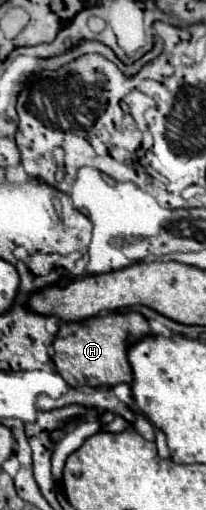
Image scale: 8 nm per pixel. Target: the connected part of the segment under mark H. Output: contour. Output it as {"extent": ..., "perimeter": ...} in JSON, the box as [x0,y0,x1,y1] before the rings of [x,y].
{"extent":[52,312,150,386],"perimeter":[[[112,312],[106,316],[94,316],[82,322],[64,322],[54,338],[52,362],[56,372],[68,382],[68,386],[116,386],[132,380],[132,368],[126,358],[126,350],[150,334],[146,318],[138,312]]]}

